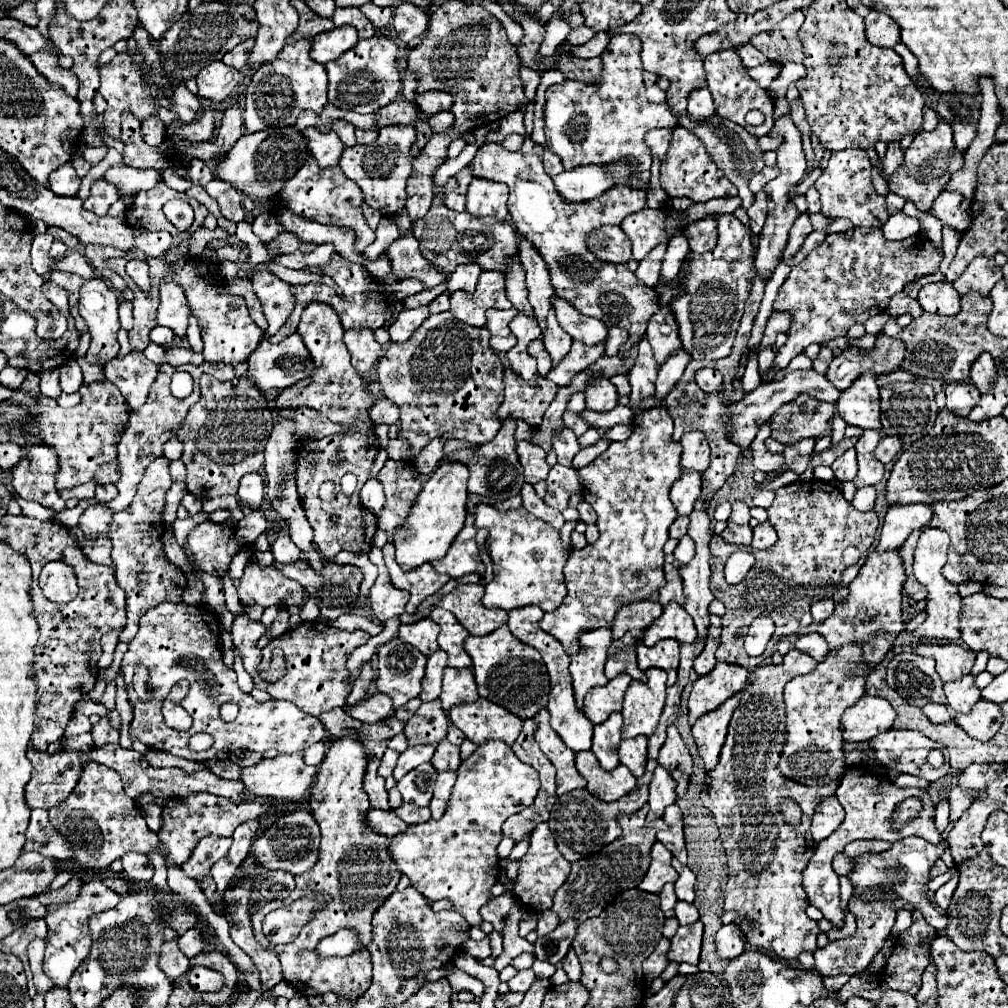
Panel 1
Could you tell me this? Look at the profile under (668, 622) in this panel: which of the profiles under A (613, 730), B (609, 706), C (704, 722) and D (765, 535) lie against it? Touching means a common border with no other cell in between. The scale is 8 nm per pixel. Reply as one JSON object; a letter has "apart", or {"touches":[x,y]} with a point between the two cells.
{"A":"apart","B":"apart","C":"apart","D":"apart"}

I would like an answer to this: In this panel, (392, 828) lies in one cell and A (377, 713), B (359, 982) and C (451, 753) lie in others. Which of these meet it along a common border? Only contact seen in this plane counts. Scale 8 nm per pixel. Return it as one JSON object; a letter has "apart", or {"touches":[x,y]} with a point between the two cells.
{"A":"apart","B":{"touches":[372,828]},"C":"apart"}

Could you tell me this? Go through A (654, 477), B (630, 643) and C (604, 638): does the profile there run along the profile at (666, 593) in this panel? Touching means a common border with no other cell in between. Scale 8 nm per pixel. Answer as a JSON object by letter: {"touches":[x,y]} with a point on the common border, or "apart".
{"A":{"touches":[664,581]},"B":"apart","C":"apart"}

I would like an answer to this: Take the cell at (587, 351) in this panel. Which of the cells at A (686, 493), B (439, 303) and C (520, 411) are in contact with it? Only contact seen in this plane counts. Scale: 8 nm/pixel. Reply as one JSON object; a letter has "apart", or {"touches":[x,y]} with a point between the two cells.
{"A":"apart","B":"apart","C":{"touches":[552,381]}}

